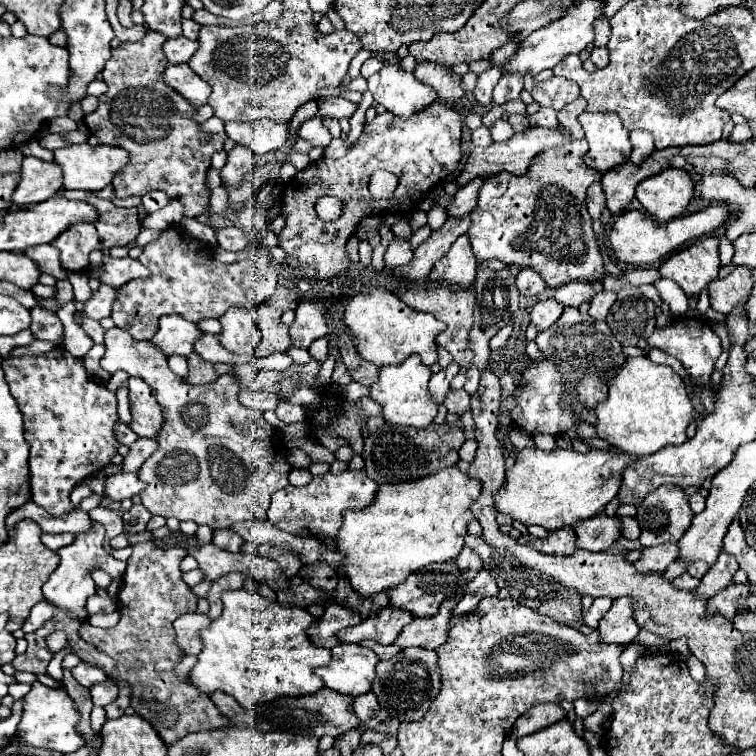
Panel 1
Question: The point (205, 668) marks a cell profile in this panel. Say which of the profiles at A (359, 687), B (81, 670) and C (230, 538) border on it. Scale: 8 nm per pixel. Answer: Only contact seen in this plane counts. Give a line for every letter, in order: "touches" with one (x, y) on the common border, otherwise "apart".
A: touches (320, 666)
B: apart
C: apart

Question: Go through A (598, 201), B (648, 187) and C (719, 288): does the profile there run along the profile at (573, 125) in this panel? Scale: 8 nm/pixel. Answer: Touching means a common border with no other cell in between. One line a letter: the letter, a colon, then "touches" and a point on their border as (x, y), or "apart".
A: apart
B: apart
C: apart

